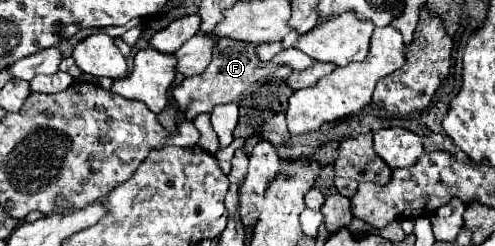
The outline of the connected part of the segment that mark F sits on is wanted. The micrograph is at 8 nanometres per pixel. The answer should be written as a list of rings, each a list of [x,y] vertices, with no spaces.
[[[219,37],[209,67],[201,75],[187,77],[179,87],[173,89],[173,97],[179,103],[179,109],[187,115],[187,119],[193,119],[199,113],[213,111],[213,107],[217,107],[219,103],[237,101],[243,95],[243,91],[267,79],[271,73],[277,71],[277,67],[281,65],[263,63],[257,57],[257,45],[247,43],[247,41],[235,41],[231,37]]]

